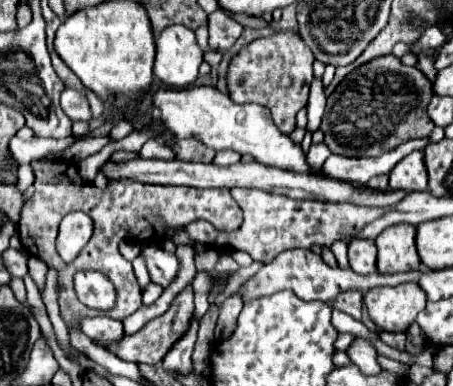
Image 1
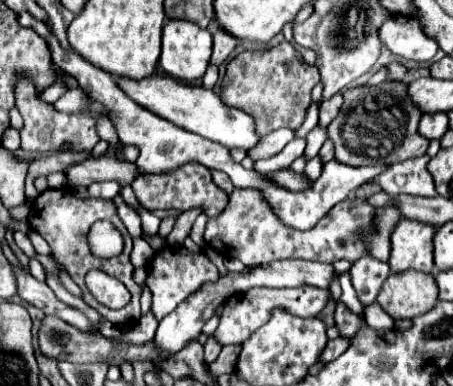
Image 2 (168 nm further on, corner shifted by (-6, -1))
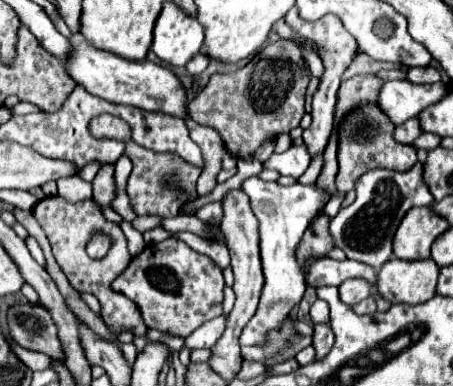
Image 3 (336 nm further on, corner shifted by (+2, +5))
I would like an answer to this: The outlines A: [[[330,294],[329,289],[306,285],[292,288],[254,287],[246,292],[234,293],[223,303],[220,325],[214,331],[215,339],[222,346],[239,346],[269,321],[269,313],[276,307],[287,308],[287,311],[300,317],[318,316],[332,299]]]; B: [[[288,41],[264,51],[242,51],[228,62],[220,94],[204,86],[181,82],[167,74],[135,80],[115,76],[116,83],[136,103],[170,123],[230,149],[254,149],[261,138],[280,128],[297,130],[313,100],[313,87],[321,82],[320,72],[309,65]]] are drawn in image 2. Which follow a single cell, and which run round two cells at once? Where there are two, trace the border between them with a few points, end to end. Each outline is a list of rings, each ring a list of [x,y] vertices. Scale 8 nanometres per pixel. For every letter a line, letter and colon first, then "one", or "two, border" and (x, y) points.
A: one
B: two, border (218, 96), (229, 106), (241, 108), (249, 113), (255, 121), (255, 130), (260, 138)

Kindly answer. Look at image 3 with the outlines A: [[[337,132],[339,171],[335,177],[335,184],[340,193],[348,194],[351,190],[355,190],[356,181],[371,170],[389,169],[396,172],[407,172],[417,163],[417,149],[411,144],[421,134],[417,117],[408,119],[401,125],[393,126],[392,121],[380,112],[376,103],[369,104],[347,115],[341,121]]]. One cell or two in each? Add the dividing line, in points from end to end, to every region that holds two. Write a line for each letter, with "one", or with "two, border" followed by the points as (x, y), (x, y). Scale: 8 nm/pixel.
A: two, border (395, 126), (392, 130), (392, 138), (397, 142), (410, 144)

